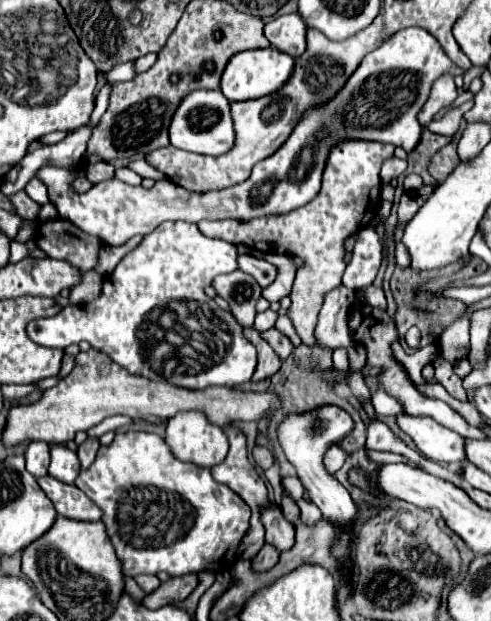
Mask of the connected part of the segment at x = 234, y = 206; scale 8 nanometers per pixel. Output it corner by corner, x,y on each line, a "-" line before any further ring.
408,27
394,33
388,41
384,41
384,45
364,57
346,87
328,105
306,111
306,117
302,117
288,141
274,155
256,163
252,175
244,183
222,191
190,193
188,189
174,185
170,179
156,181
152,189
132,187
118,179
108,179
94,185
86,193
74,193
70,189
72,171
68,169
42,167
38,177
48,185
50,201
56,203
60,217
98,237
104,245
124,245
136,235
152,233
164,221
250,221
290,213
318,195
322,169
334,141
350,137
392,143
404,147
408,153
416,149
422,137
418,113
428,101
434,81
444,73
456,75
456,71
458,67
428,31

